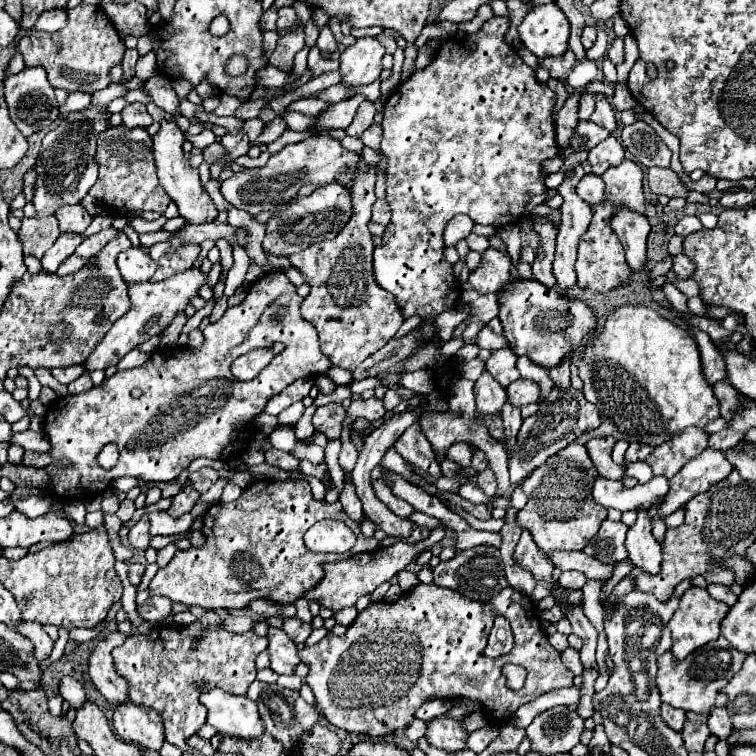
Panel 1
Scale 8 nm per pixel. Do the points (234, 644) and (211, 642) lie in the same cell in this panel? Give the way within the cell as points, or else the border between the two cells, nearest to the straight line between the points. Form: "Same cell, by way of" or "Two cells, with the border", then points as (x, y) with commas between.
Same cell, by way of (223, 648)

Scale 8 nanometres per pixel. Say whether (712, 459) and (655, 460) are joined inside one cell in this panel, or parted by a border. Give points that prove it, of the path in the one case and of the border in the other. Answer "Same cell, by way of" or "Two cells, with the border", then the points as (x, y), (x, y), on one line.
Two cells, with the border (669, 480), (675, 477), (687, 461), (700, 455), (708, 446)

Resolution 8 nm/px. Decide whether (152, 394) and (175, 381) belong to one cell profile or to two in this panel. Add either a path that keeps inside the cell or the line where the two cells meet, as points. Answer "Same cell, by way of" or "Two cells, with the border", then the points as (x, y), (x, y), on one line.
Same cell, by way of (164, 387)

